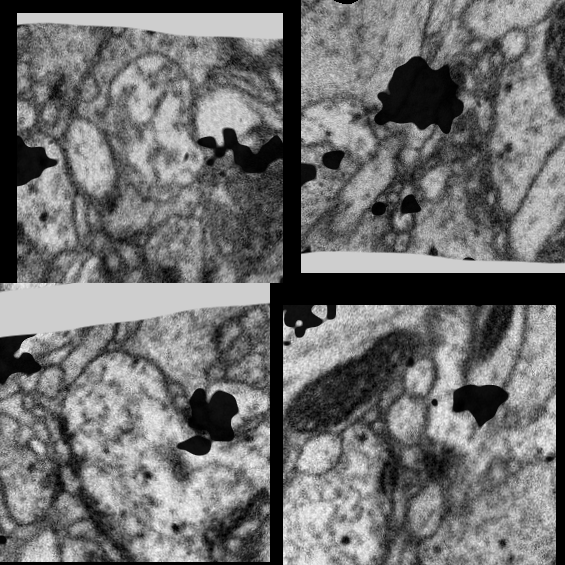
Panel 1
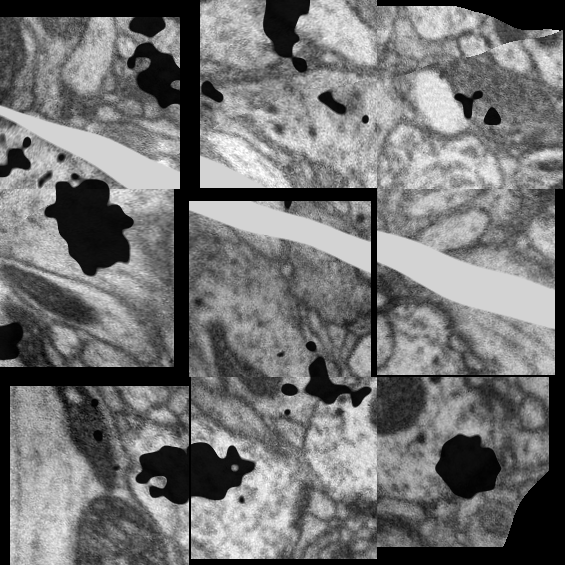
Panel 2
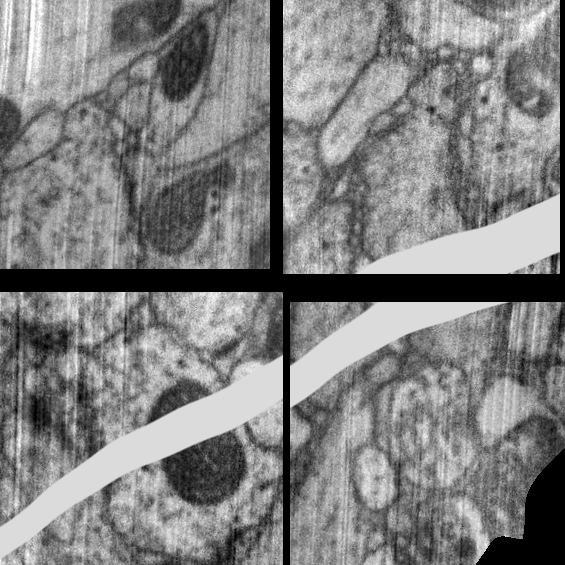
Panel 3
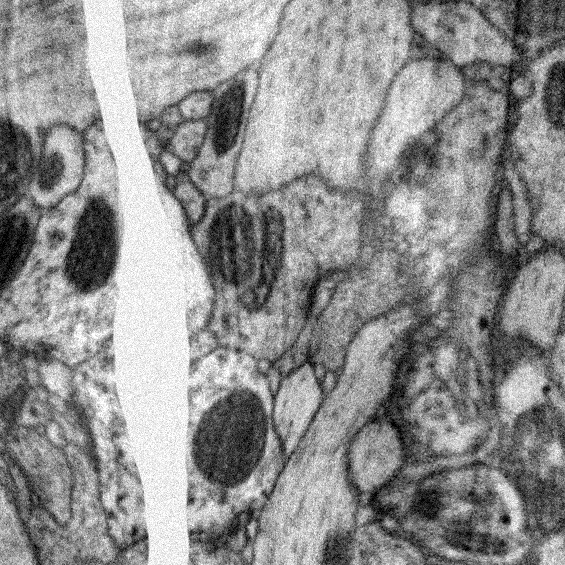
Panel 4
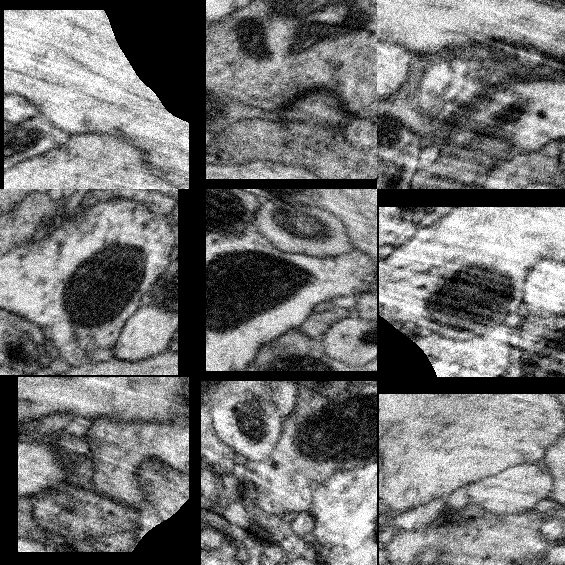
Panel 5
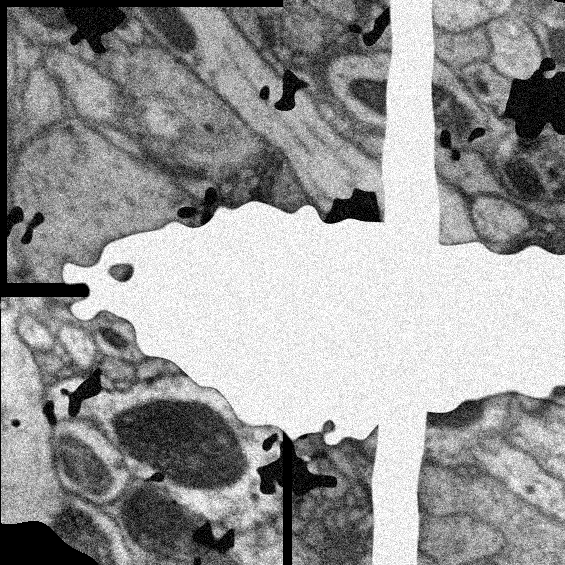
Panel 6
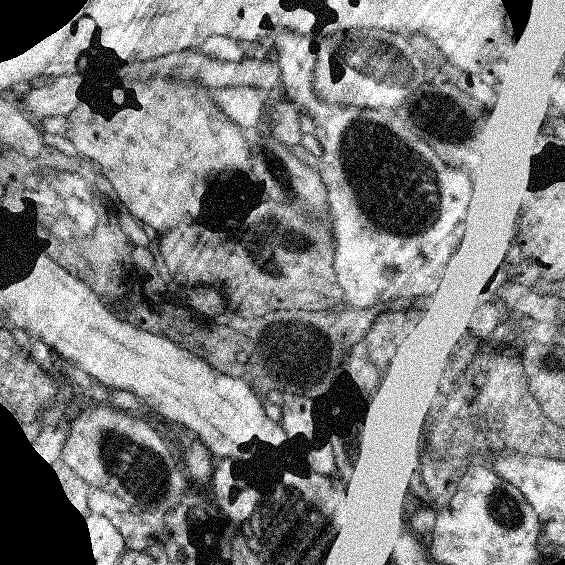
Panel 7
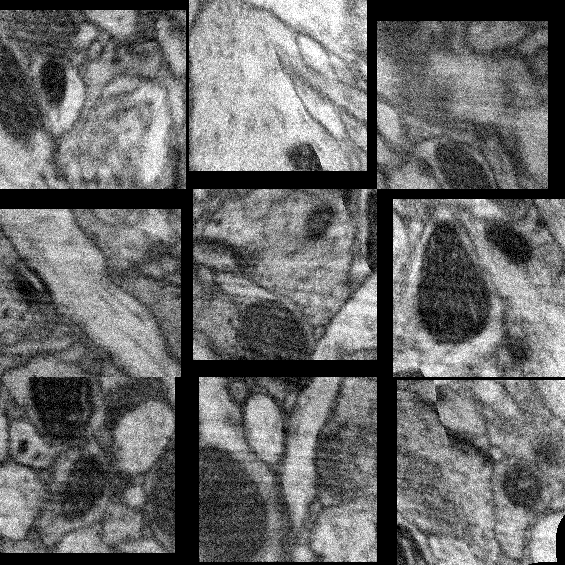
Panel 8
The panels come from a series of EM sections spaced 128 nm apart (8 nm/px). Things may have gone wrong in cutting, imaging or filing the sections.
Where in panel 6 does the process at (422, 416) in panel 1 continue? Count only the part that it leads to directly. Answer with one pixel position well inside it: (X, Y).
(80, 345)

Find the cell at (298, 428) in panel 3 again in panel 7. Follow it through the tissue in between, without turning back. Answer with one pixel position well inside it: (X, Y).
(304, 425)

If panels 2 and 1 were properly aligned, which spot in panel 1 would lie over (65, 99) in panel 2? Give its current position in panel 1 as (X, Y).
(444, 23)

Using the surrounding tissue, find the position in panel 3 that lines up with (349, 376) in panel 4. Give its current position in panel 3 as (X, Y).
(344, 417)

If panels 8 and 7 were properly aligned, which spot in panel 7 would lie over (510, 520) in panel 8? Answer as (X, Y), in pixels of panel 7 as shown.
(552, 397)

